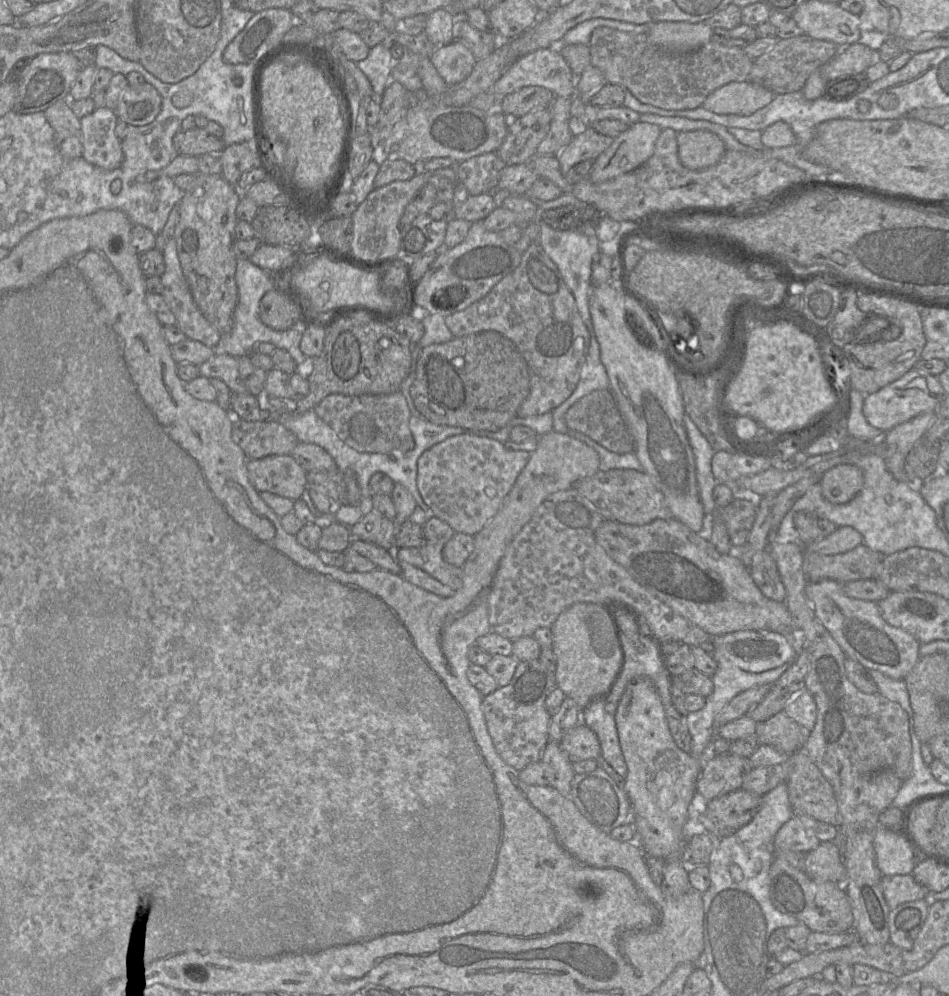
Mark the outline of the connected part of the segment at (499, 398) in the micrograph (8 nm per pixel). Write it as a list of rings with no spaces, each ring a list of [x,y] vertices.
[[[481,331],[448,342],[424,347],[416,364],[416,378],[410,395],[419,413],[436,425],[472,430],[498,431],[517,416],[517,410],[530,392],[527,363],[516,345],[496,331]]]

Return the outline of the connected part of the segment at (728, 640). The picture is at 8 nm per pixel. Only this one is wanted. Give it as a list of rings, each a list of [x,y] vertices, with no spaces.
[[[739,630],[713,637],[713,647],[740,669],[752,673],[778,668],[785,663],[793,662],[797,655],[785,635],[769,630]]]

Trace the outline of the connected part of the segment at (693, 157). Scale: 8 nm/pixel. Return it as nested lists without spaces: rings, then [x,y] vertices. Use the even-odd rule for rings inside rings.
[[[708,130],[677,132],[678,156],[690,170],[702,170],[721,160],[726,153],[723,140]]]

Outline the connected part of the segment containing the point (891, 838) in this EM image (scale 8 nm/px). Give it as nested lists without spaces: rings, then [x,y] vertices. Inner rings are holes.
[[[874,829],[876,864],[884,876],[912,874],[916,855],[908,842],[896,830]]]

